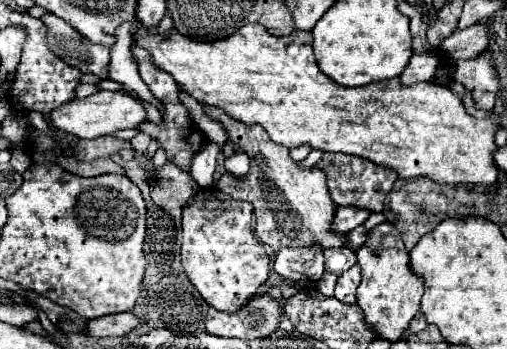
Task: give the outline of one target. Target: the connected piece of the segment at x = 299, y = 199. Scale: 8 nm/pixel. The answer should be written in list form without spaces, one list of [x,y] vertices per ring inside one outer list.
[[[204,105],[204,111],[228,129],[228,143],[236,145],[236,149],[248,153],[250,157],[250,173],[242,181],[236,181],[226,173],[214,183],[214,187],[234,199],[250,201],[254,205],[254,233],[262,243],[270,245],[276,253],[284,247],[344,247],[346,235],[332,231],[332,221],[338,207],[334,207],[334,201],[326,187],[326,175],[320,169],[300,169],[298,163],[290,159],[290,151],[270,141],[268,133],[260,125],[242,125],[240,121],[226,117],[222,109],[210,109],[208,105]]]

